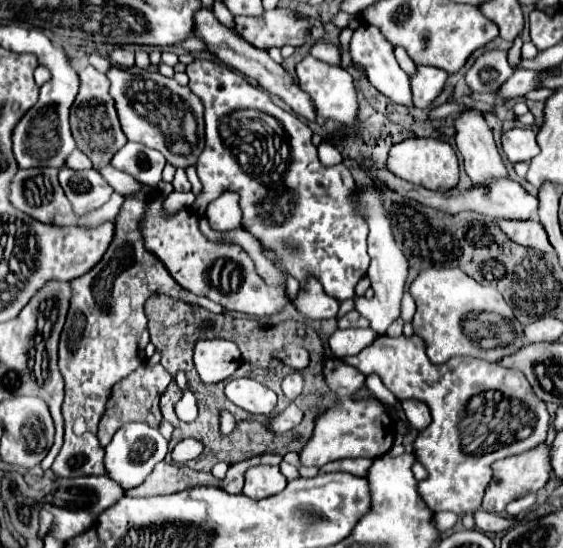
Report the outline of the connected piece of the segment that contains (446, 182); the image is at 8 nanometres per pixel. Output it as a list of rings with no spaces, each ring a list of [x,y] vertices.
[[[411,138],[395,144],[389,150],[387,168],[399,178],[405,178],[409,182],[415,182],[439,192],[451,190],[459,180],[459,164],[457,164],[455,150],[447,142],[433,140],[433,138]]]

